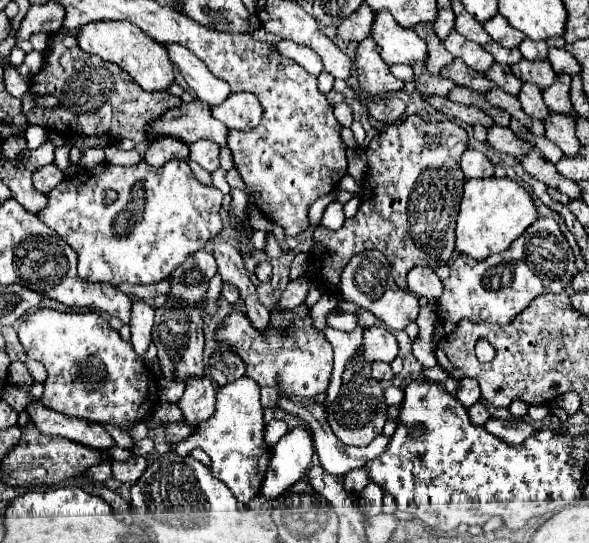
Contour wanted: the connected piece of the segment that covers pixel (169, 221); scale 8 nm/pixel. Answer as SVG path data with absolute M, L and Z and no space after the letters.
M142 160L140 164L136 164L136 166L130 166L130 168L126 168L126 166L114 166L114 164L110 164L110 162L102 162L100 166L96 166L96 168L92 168L92 170L80 170L76 176L72 176L72 178L60 182L60 184L48 194L48 200L50 200L50 202L48 202L48 208L42 210L42 212L38 214L38 218L40 218L44 224L48 224L52 230L56 230L56 232L72 246L72 250L76 250L76 254L78 254L78 274L80 274L82 280L88 280L88 282L110 282L110 284L114 284L114 286L124 284L124 282L128 282L128 284L156 284L156 282L164 280L164 278L166 278L178 264L182 264L192 252L204 248L208 240L212 240L212 238L216 238L216 236L220 234L220 230L224 228L224 224L222 224L222 220L220 220L220 214L218 214L218 212L220 212L222 198L224 198L224 194L222 194L218 188L200 184L200 182L194 178L194 174L192 174L188 162L184 162L184 160L170 160L170 162L164 164L162 168L152 168L152 166L148 166L144 160Z

